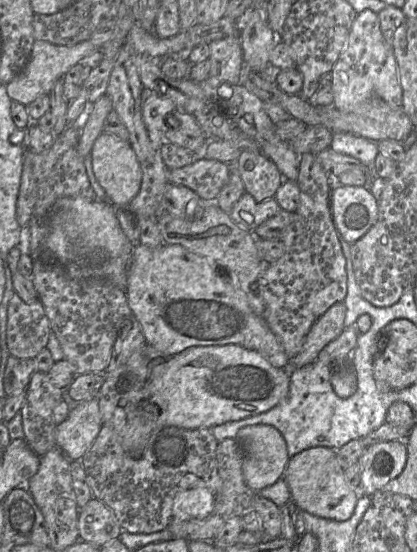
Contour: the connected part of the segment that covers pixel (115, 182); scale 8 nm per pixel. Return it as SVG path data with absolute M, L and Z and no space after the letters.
M103 132L95 140L90 157L94 176L104 189L108 201L115 207L127 207L138 194L142 183L142 171L130 143Z

